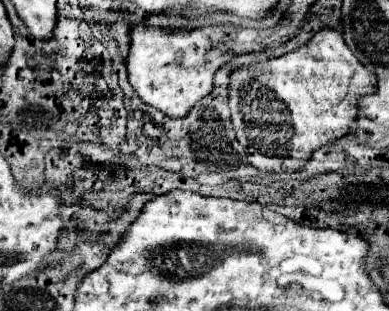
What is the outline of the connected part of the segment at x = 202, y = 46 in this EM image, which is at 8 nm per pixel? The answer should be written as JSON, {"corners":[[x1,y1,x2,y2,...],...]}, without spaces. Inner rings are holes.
{"corners":[[280,19,276,27,272,29,262,29,262,31,254,31,254,29,246,29,246,27,228,27,224,25,222,31,218,31,216,27,200,27,200,29,170,29,170,27,152,27,152,25,134,25,130,27,130,49,128,49,128,57,126,57,126,69,128,69,128,81,134,87,134,91,138,93,138,97,160,109,162,113,170,115,170,117,182,117,186,115,194,103,198,99,202,99,206,93,210,93,212,89,212,75,216,73,218,67,222,67,234,53,246,53,246,51,262,51,268,47,278,47,280,43,292,39,298,31,294,29,294,23,288,23,284,27,286,19]]}

